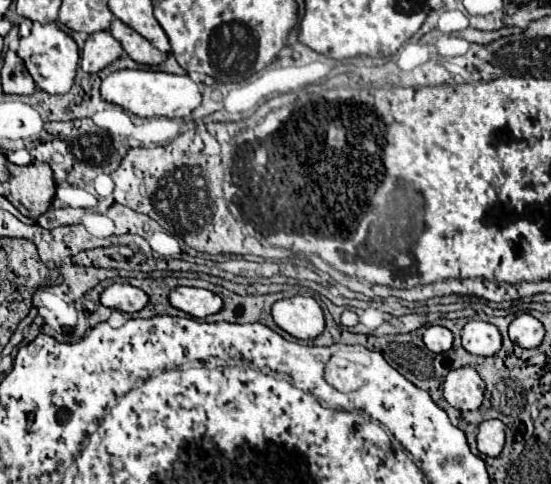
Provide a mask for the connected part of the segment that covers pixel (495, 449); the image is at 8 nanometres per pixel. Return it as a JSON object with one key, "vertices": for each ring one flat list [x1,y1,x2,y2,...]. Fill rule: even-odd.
{"vertices":[[485,420,479,426,477,448,483,456,499,456,505,446,505,424,501,420]]}

